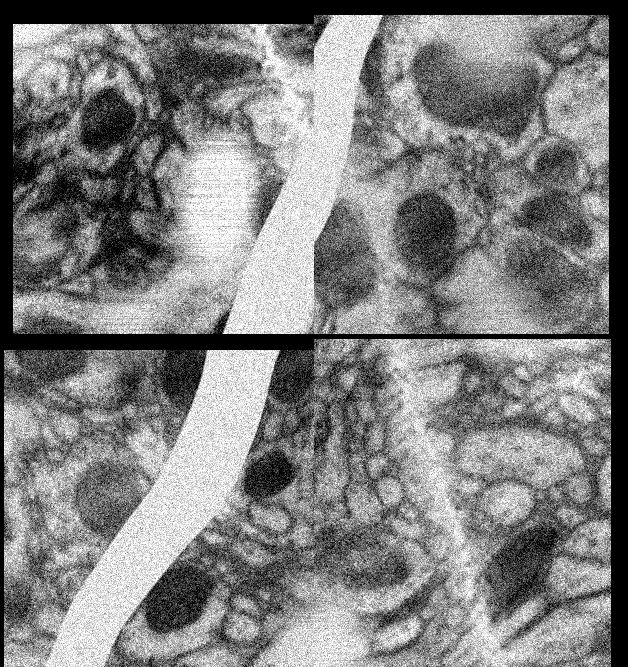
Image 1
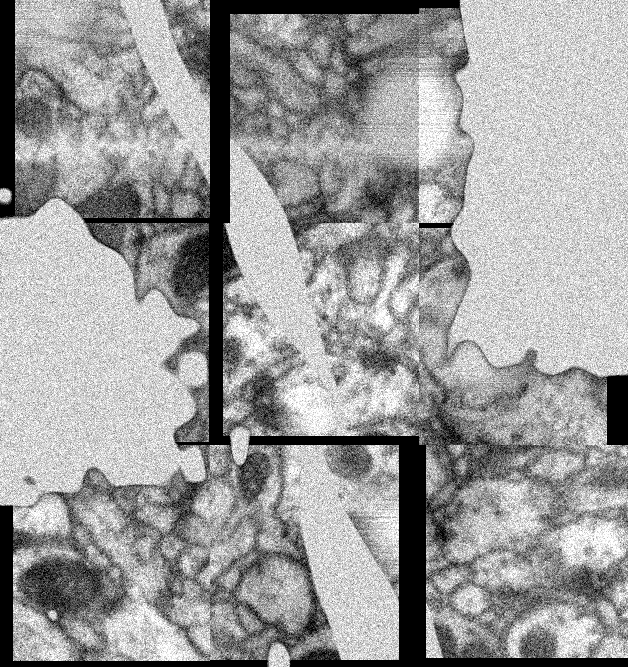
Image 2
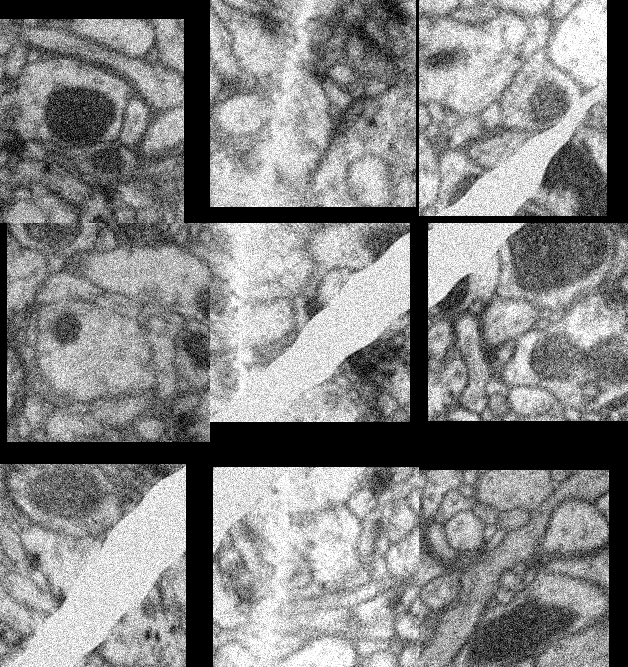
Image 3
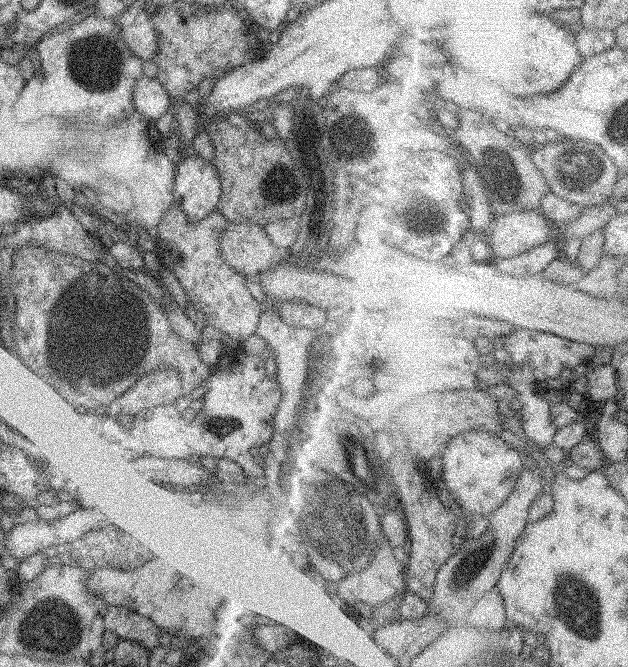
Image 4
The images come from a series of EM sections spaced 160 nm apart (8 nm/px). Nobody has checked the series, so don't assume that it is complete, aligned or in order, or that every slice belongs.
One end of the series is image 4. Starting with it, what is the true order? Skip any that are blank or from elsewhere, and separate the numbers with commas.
4, 1, 3, 2

